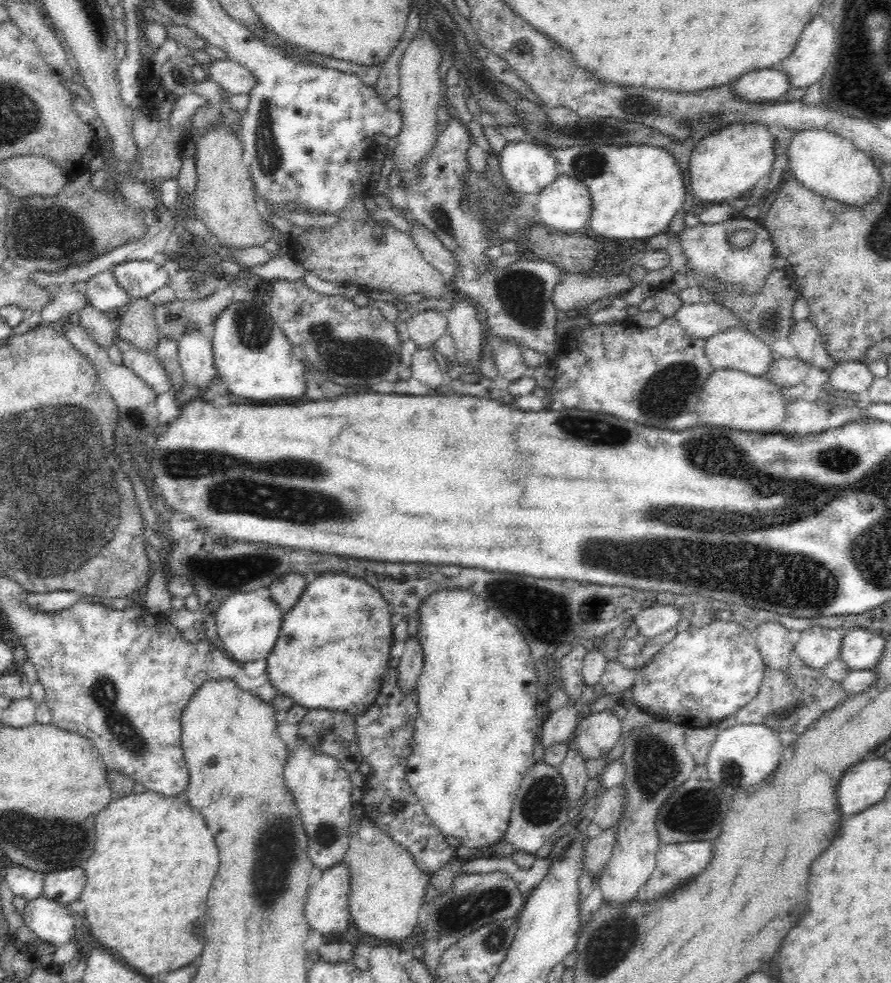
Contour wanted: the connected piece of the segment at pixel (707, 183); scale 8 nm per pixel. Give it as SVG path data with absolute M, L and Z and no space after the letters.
M732 123L702 140L692 149L690 176L693 196L713 204L730 202L758 185L758 180L771 172L774 164L772 142L775 133L756 123Z

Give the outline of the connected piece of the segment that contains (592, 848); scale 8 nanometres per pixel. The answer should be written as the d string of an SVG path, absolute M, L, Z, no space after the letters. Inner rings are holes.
M617 825L604 828L600 833L591 838L585 848L585 871L594 874L596 882L599 882L599 877L602 870L608 864L612 856L614 845L617 841Z

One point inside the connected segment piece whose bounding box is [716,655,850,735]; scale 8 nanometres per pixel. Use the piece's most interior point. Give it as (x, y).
(792, 700)

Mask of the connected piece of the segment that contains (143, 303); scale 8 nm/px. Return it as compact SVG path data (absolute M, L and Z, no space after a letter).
M147 298L130 299L126 314L117 329L117 337L129 341L132 346L154 351L160 338L154 320L154 307Z

